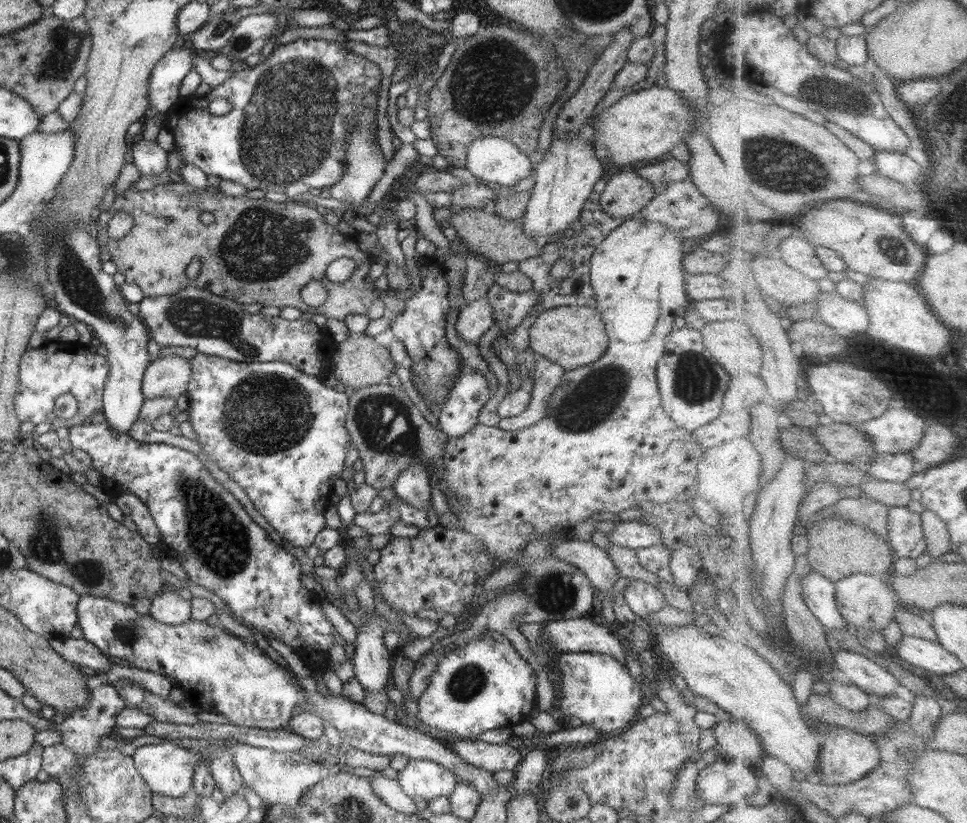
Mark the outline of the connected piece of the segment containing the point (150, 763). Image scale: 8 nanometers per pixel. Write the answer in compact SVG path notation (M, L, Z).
M162 740L156 744L137 747L131 757L150 790L172 798L182 798L192 791L195 768L203 761L198 752L178 745L178 741L175 740Z

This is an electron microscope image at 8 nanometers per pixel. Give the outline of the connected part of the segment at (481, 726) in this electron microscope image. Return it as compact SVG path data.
M482 630L479 638L471 640L466 646L453 648L437 662L436 671L417 700L419 720L440 732L456 734L456 738L472 739L488 729L511 727L526 721L531 710L538 707L536 691L534 669L519 655L507 637L495 630Z

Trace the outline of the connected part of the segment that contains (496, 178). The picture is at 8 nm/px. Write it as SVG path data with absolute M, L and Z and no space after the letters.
M490 136L470 143L465 166L485 184L500 184L502 188L517 185L522 179L533 175L532 162L513 142Z

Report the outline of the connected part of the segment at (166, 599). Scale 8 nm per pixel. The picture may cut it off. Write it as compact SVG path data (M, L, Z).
M162 591L151 598L150 604L149 615L164 624L184 624L191 620L190 601L174 591Z

